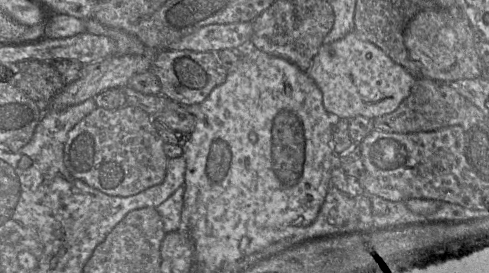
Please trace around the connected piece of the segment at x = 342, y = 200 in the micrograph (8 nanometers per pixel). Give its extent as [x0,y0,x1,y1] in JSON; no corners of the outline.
[290,184,373,245]

